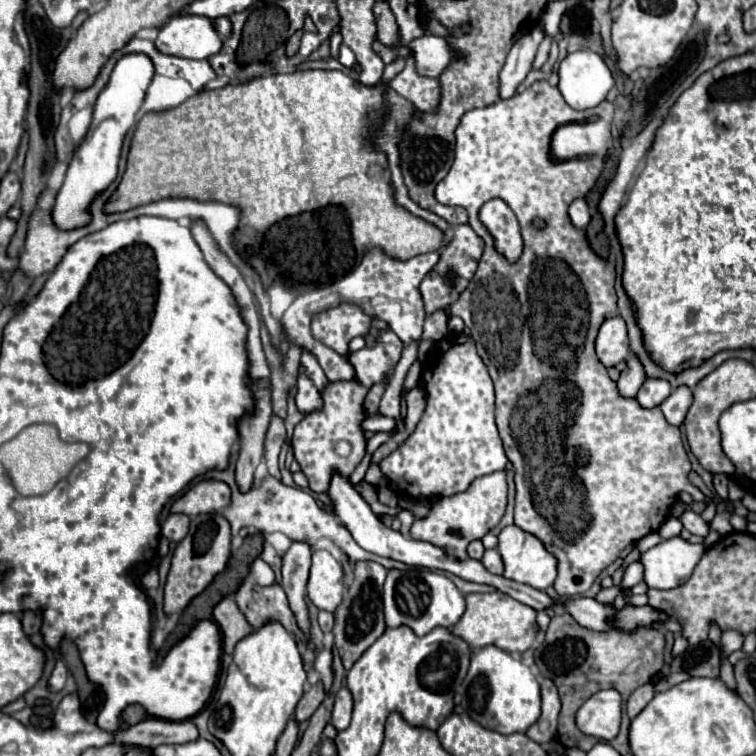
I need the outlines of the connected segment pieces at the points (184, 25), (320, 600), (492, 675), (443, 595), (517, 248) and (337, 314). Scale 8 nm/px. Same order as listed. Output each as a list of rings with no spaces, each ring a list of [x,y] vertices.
[[[173,15],[169,23],[165,23],[155,39],[155,47],[165,55],[185,57],[185,59],[207,59],[221,51],[221,37],[213,29],[211,19],[199,17],[199,15]]]
[[[315,551],[307,595],[317,609],[335,611],[343,599],[343,567],[329,551]]]
[[[487,645],[473,653],[471,667],[463,681],[463,687],[465,687],[469,717],[473,721],[479,721],[479,725],[483,725],[485,729],[505,735],[515,731],[525,733],[539,719],[541,695],[535,675],[527,665],[513,659],[507,651],[495,645]]]
[[[391,569],[383,585],[383,611],[387,627],[407,625],[415,635],[427,635],[435,627],[453,627],[465,611],[465,597],[453,581],[441,573],[423,569]]]
[[[491,199],[481,209],[481,221],[495,237],[495,247],[509,261],[517,261],[523,253],[523,241],[519,235],[519,223],[515,213],[499,199]]]
[[[343,303],[327,311],[317,313],[311,319],[311,333],[317,341],[329,345],[339,355],[347,357],[349,341],[359,335],[367,335],[373,317],[363,313],[359,305]]]

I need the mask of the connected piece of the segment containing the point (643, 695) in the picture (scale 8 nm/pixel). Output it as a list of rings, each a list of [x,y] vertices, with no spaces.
[[[651,683],[641,685],[639,689],[635,689],[635,691],[631,693],[631,697],[627,699],[627,715],[629,715],[631,719],[637,717],[637,715],[645,709],[645,705],[653,699],[653,695],[655,695],[655,691],[653,691],[653,685],[651,685]]]

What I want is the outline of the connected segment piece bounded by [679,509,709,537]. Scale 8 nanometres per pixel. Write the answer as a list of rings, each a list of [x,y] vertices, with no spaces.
[[[687,509],[679,519],[681,519],[683,527],[685,527],[689,533],[693,533],[693,535],[705,537],[705,535],[707,535],[707,531],[709,531],[709,523],[705,523],[705,521],[701,519],[701,515],[693,513],[691,509]]]

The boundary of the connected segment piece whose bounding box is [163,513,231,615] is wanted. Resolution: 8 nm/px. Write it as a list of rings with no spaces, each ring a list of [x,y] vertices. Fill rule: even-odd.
[[[207,513],[191,519],[189,533],[177,545],[171,559],[171,569],[165,583],[165,605],[163,605],[167,615],[181,613],[189,605],[189,601],[199,593],[203,593],[203,589],[213,581],[213,577],[225,569],[229,559],[229,545],[231,545],[231,529],[225,517],[221,517],[219,513]]]

